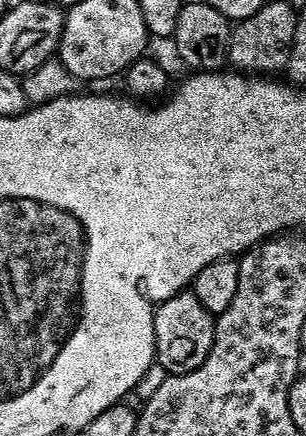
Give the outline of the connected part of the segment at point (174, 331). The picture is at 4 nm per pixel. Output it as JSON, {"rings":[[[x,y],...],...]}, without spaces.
{"rings":[[[182,291],[153,311],[153,330],[155,331],[155,361],[162,365],[166,374],[190,373],[207,359],[213,346],[213,323],[215,317],[195,299],[192,291]]]}

